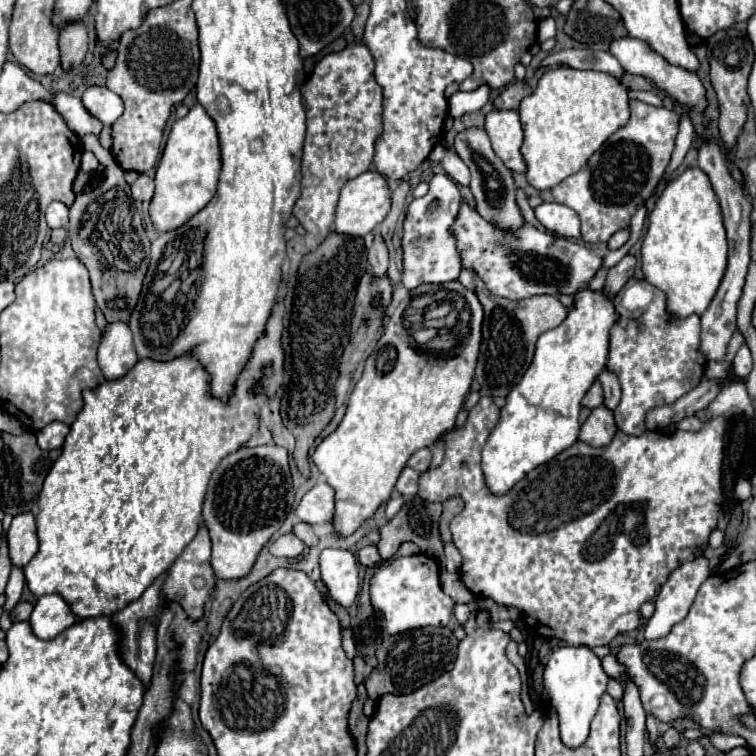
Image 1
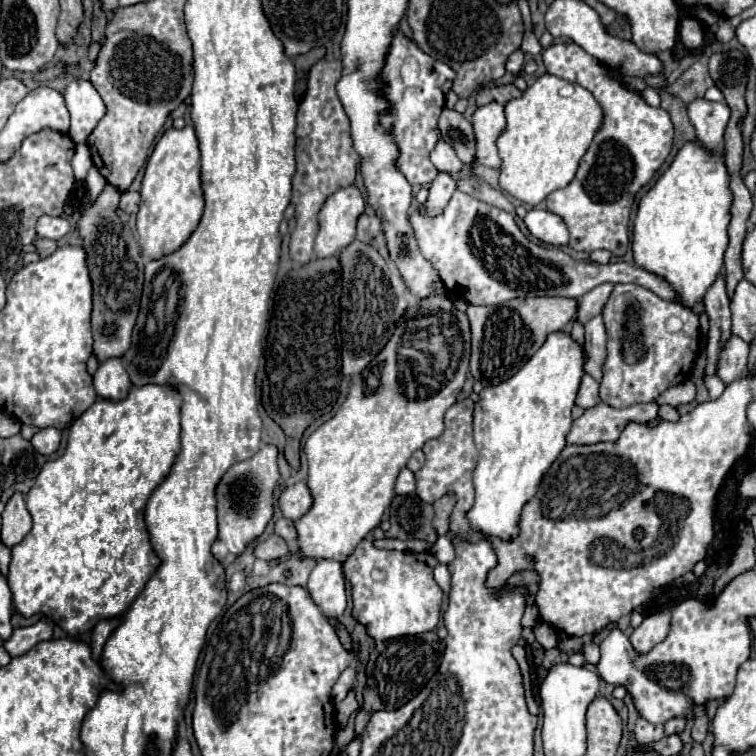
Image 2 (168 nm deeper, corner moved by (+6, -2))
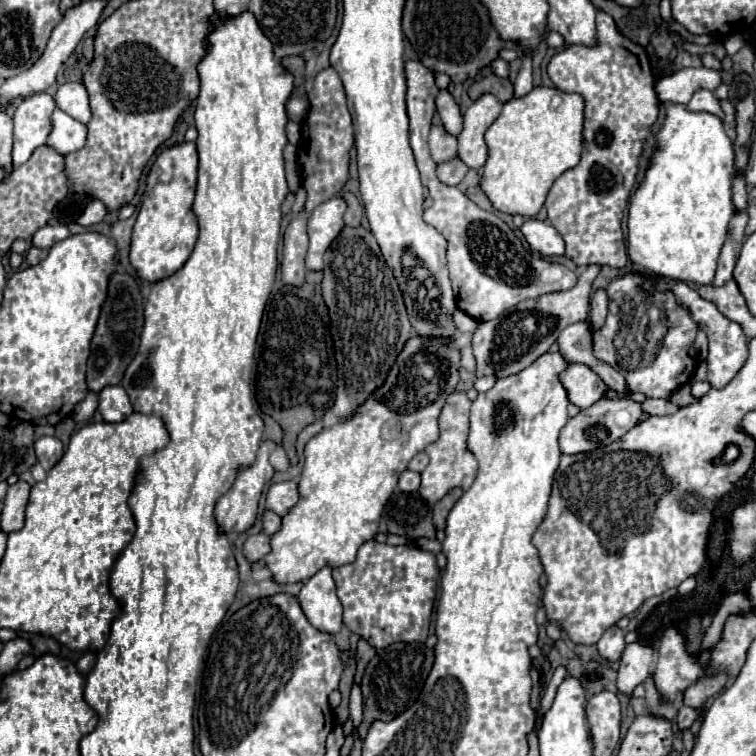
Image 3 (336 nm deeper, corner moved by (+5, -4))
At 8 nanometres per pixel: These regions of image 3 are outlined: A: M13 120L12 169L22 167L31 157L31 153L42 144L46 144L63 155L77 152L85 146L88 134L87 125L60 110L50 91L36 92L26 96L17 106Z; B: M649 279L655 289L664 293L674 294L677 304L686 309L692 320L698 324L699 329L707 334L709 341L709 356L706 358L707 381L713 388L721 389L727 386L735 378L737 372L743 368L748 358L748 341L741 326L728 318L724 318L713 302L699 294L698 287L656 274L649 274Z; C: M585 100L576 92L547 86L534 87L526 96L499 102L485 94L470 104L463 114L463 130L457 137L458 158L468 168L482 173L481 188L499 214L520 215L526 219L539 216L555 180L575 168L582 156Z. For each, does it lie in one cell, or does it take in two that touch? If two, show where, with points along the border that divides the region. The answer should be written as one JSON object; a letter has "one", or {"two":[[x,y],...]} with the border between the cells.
{"A":{"two":[[58,107],[51,114],[52,128],[48,133],[46,143]]},"B":"one","C":{"two":[[504,103],[500,114],[484,133],[483,137],[488,155],[481,171]]}}

